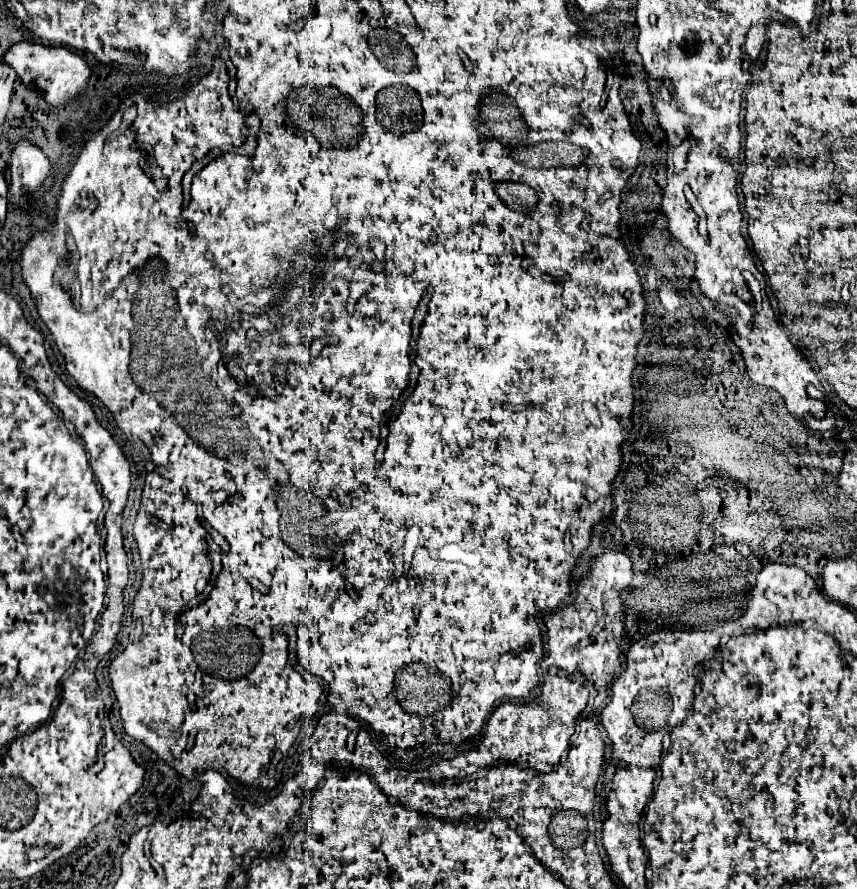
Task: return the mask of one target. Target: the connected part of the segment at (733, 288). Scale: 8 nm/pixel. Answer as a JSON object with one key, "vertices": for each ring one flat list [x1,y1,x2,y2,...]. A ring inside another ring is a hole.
{"vertices":[[693,146,693,148,687,152,687,168,685,168,683,172,679,172,679,174,677,174,673,162,667,160,667,186,665,186,663,200,661,200,661,210,663,210,665,218,667,218,667,230,673,234,675,240,679,240,679,244,683,244,687,250,691,250,691,252,695,254,695,280,699,282,701,292,703,292,711,302,717,302,717,298,719,298,721,294,735,294,735,296,739,296,745,304,755,306,755,298,753,298,753,294,751,294,751,290,749,290,749,286,747,286,747,282,744,281,741,272,747,269,752,270,753,275,757,277,760,284,764,284,762,288,765,288,766,279,764,279,763,274,757,270,755,260,753,260,749,248,745,246,745,238,743,238,743,234,741,234,743,214,741,214,739,202,737,202,737,198,735,198,735,186,733,186,733,188,731,188,731,186,729,186,729,188,727,188,727,186,723,188,723,184,721,184,721,186,717,184,717,156,715,156,715,158,709,158,709,156,713,156,713,154,697,154,697,150,695,150,695,146],[683,184,691,186,693,194,697,196,699,204,703,206,703,210,705,210,705,214,707,214,707,238,699,236,697,230,683,230]]}

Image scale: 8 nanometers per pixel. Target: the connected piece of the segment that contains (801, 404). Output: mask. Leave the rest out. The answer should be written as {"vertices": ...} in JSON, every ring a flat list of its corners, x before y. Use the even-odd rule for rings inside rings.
{"vertices":[[763,296,761,310,753,314,753,328,747,336,735,336,735,346,739,348,743,360,745,360,745,370,751,376,755,384,761,384,783,400,787,406,787,412,797,418,801,424,805,424,805,418,823,418,827,414,827,404,819,398,811,398,807,394,807,384,815,382,815,370,811,362,805,358,805,354,789,340,789,336,783,332,783,326,777,322,773,308,769,304,769,298],[761,354,769,354,769,358,761,358]]}

